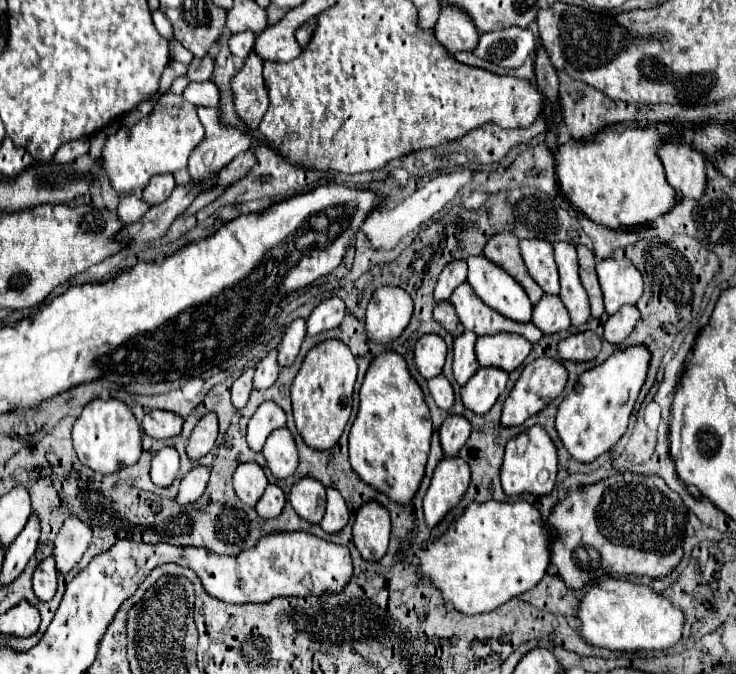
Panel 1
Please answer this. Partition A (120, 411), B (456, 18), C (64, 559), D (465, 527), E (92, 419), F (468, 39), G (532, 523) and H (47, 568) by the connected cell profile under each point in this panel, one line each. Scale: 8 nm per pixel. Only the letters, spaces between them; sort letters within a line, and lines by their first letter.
A E
B F
C
D G
H

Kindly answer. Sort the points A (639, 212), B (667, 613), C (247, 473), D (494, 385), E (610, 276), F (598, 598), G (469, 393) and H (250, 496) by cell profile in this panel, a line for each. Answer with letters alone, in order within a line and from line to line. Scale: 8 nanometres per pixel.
A
B F
C H
D G
E

